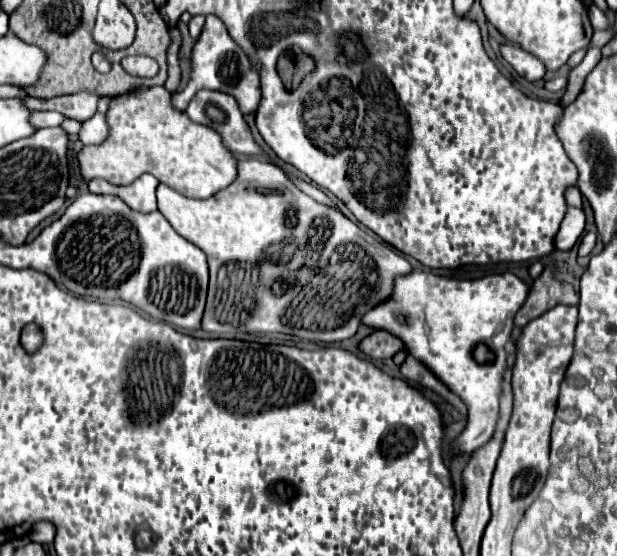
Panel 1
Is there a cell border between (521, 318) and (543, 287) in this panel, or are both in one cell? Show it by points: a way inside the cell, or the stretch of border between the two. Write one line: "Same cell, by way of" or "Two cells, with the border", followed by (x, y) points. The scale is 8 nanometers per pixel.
Same cell, by way of (540, 307)

